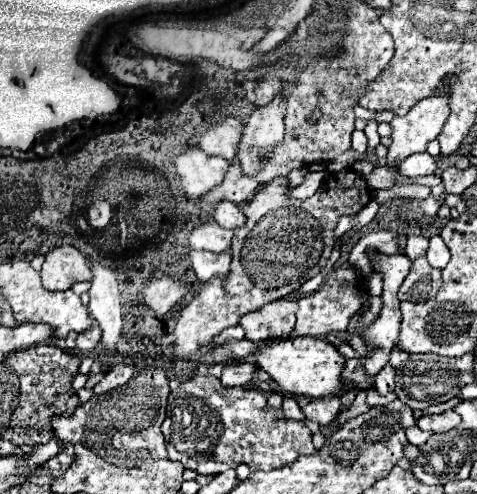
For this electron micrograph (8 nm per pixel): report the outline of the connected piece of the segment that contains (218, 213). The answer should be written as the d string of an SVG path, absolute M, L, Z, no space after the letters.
M222 201L216 211L214 211L214 219L218 225L222 225L224 229L238 229L240 225L246 223L246 217L242 213L242 209L230 201Z

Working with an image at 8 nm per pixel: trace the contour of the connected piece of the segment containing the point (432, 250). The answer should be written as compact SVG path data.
M436 235L430 239L430 247L428 247L428 253L426 253L426 259L430 261L430 265L436 265L440 269L444 269L450 261L450 253L448 253L448 247L444 245L444 241Z

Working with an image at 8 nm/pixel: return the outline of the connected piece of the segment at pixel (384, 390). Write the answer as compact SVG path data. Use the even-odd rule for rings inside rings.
M387 364L375 376L375 389L380 395L385 396L395 390L395 373L396 369Z

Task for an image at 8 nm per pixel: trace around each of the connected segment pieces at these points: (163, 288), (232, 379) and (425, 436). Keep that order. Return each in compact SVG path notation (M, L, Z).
M162 277L162 279L154 279L150 281L144 291L142 291L142 299L146 305L150 305L158 315L168 313L170 309L174 309L180 299L186 297L186 287L172 279L172 277Z
M252 363L226 365L220 381L222 381L226 387L242 387L242 385L248 385L248 383L254 379L254 373L256 373L256 371L260 371L260 367L258 367L258 365L252 365Z
M408 427L408 429L406 429L406 437L408 437L408 441L410 441L412 445L424 445L432 435L434 435L432 431L422 431L422 429L418 429L418 427Z

